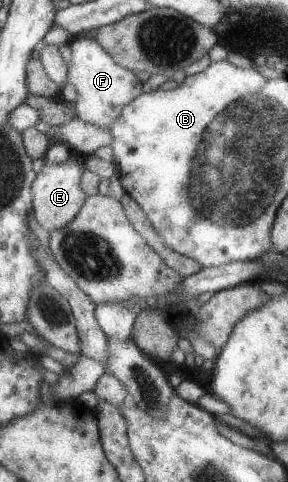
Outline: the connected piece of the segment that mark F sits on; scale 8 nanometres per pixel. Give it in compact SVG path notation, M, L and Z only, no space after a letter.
M79 37L70 43L69 48L70 59L65 61L65 64L67 83L70 83L76 91L76 102L74 102L76 118L110 130L112 123L120 117L122 107L141 93L142 84L134 77L134 72L116 65L95 40Z

